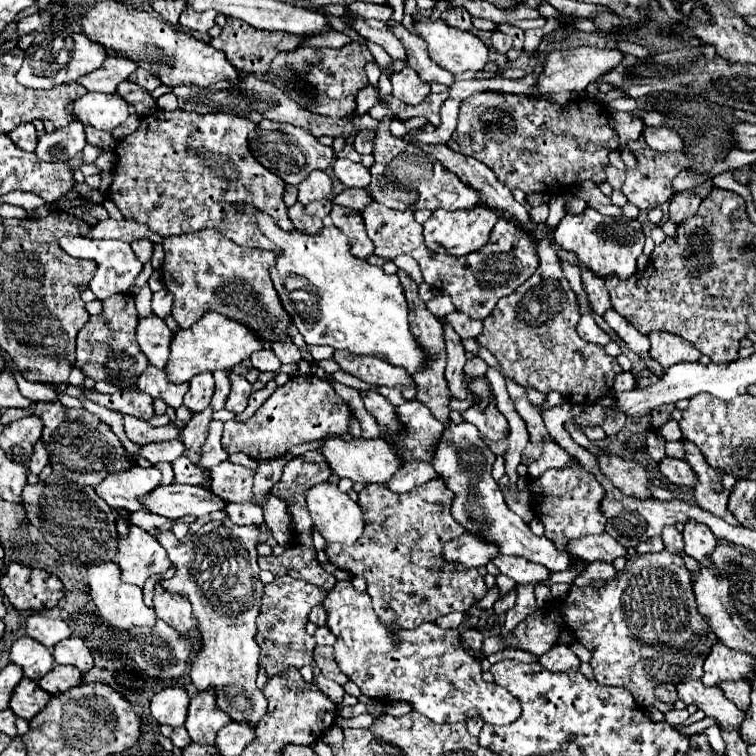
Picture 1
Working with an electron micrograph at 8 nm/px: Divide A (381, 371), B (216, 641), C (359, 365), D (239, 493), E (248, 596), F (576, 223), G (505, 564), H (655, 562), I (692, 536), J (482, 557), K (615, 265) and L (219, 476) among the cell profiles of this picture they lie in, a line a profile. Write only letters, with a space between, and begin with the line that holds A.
A C
B E
D L
F K
G
H
I
J

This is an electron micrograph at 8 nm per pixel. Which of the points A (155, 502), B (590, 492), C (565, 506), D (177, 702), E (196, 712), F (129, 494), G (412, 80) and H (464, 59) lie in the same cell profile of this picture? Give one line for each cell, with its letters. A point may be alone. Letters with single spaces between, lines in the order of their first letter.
A
B C
D
E
F
G
H

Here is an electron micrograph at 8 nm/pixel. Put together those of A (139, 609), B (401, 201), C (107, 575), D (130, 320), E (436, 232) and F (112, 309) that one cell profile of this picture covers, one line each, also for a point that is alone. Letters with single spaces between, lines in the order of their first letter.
A C
B
D F
E

